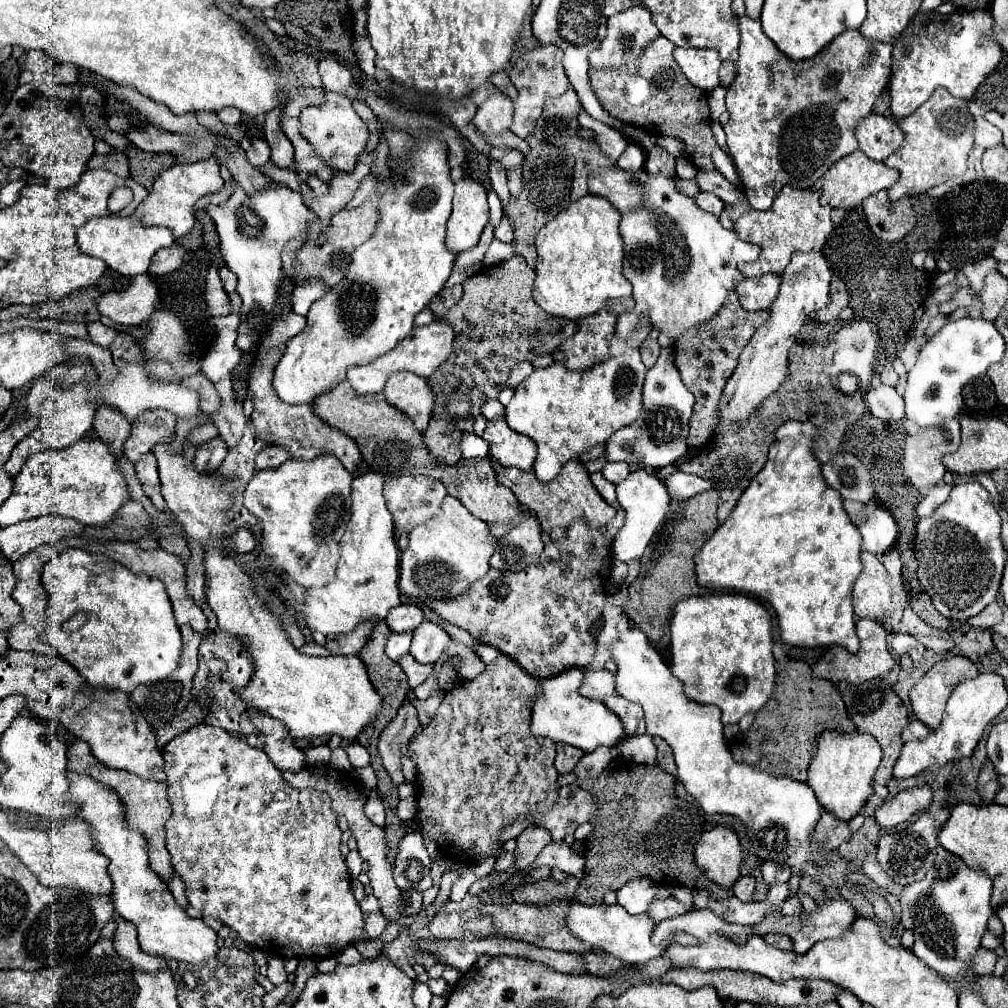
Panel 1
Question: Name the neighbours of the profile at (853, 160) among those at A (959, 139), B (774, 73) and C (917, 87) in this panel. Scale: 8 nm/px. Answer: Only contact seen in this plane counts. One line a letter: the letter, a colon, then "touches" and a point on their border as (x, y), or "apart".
A: touches (896, 169)
B: touches (833, 164)
C: apart

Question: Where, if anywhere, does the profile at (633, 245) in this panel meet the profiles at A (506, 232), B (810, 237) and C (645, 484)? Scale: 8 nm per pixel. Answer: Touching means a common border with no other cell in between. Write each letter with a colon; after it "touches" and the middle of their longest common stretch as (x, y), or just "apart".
A: apart
B: touches (749, 242)
C: apart

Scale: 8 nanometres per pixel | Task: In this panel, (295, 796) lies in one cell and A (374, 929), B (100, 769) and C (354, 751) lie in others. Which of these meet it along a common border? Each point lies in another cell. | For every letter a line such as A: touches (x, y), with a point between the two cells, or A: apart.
A: touches (363, 927)
B: touches (165, 825)
C: apart

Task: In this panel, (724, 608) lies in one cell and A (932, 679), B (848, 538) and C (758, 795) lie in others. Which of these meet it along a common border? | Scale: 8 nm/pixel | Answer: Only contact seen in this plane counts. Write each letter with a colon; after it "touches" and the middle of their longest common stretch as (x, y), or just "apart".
A: apart
B: touches (765, 604)
C: touches (692, 698)

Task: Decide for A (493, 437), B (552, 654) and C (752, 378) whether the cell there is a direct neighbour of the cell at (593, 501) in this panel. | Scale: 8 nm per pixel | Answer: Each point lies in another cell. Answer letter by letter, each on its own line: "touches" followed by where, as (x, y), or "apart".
A: touches (510, 466)
B: touches (585, 524)
C: apart

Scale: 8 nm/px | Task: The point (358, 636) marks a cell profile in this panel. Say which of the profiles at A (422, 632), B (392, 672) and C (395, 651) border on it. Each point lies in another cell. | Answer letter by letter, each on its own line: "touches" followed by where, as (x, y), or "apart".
A: apart
B: touches (368, 638)
C: apart

